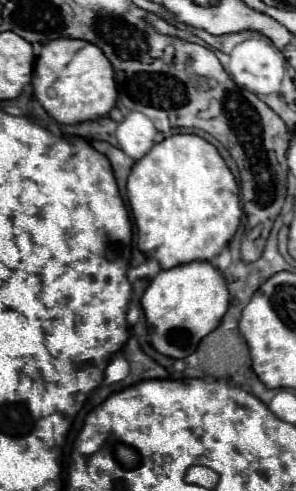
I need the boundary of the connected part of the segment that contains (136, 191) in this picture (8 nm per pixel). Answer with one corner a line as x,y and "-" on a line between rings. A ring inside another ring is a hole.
172,135
152,147
140,161
134,163
128,177
128,201
138,227
138,249
156,259
160,269
176,267
176,263
188,263
188,259
214,259
234,237
242,209
238,197
238,185
216,147
198,135

